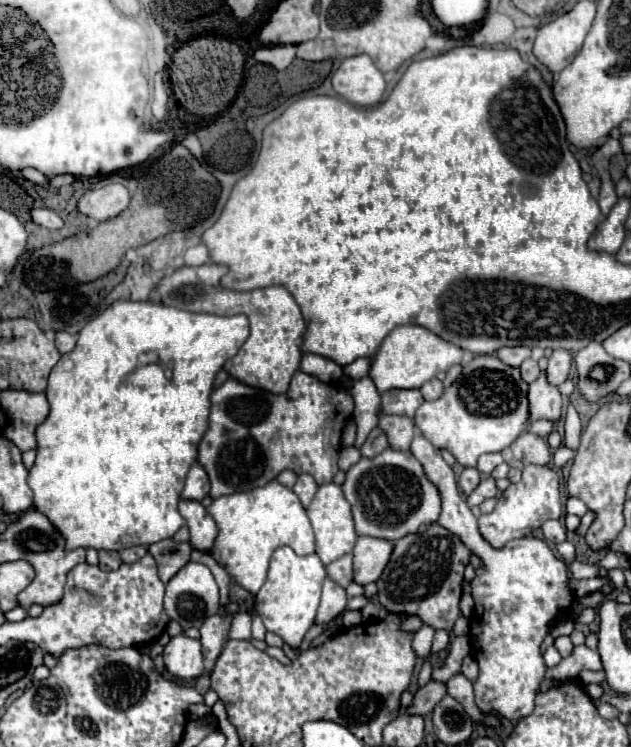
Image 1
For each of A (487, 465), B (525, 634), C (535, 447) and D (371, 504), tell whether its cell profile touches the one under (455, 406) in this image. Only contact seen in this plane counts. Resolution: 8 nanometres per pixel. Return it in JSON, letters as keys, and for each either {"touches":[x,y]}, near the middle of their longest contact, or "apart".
{"A":{"touches":[486,453]},"B":{"touches":[429,441]},"C":{"touches":[515,439]},"D":"apart"}

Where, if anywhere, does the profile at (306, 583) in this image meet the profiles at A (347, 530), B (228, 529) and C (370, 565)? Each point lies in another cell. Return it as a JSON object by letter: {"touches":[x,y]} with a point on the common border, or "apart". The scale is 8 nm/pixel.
{"A":{"touches":[319,558]},"B":{"touches":[270,559]},"C":"apart"}

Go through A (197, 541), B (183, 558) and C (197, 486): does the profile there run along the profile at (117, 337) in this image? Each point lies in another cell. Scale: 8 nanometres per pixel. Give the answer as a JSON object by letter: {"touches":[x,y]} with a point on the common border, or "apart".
{"A":{"touches":[180,513]},"B":{"touches":[159,540]},"C":{"touches":[185,479]}}

